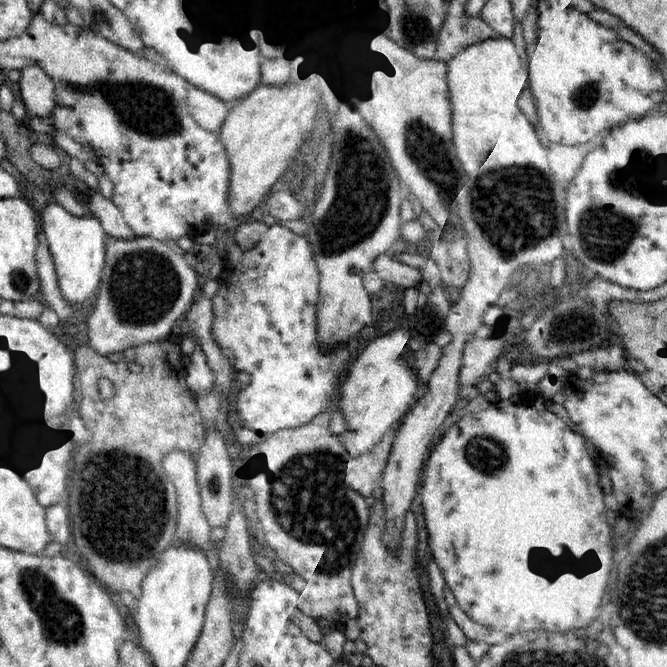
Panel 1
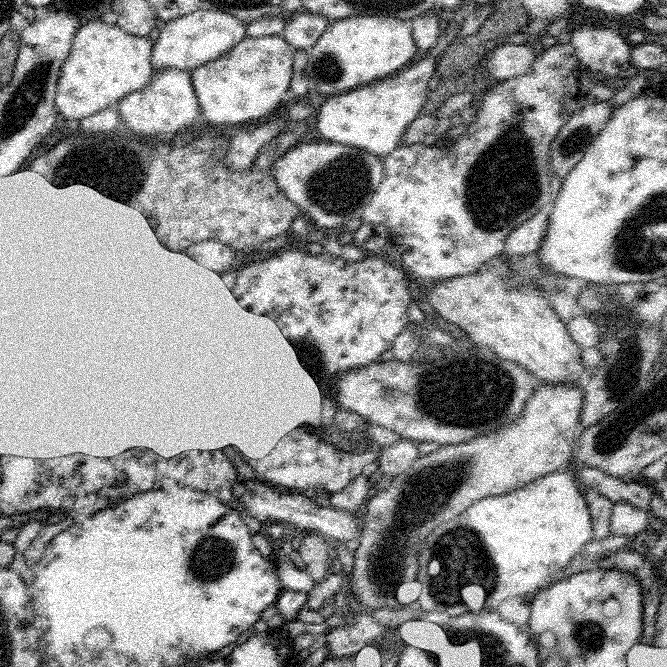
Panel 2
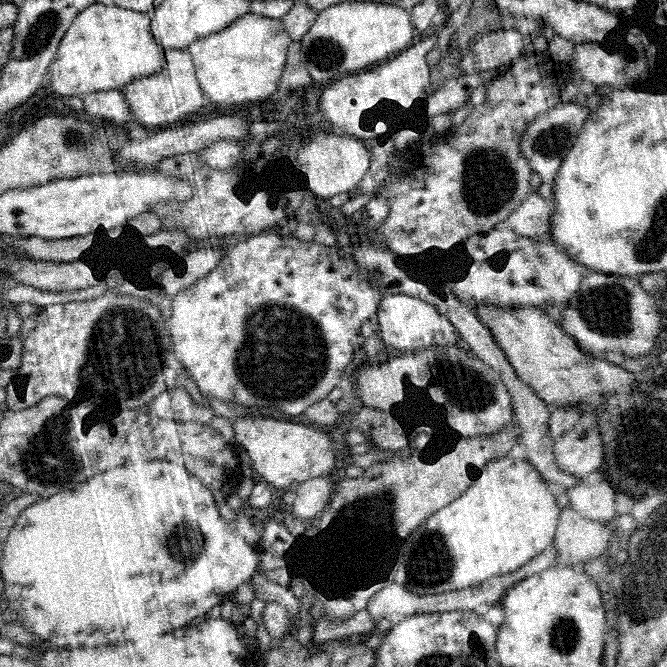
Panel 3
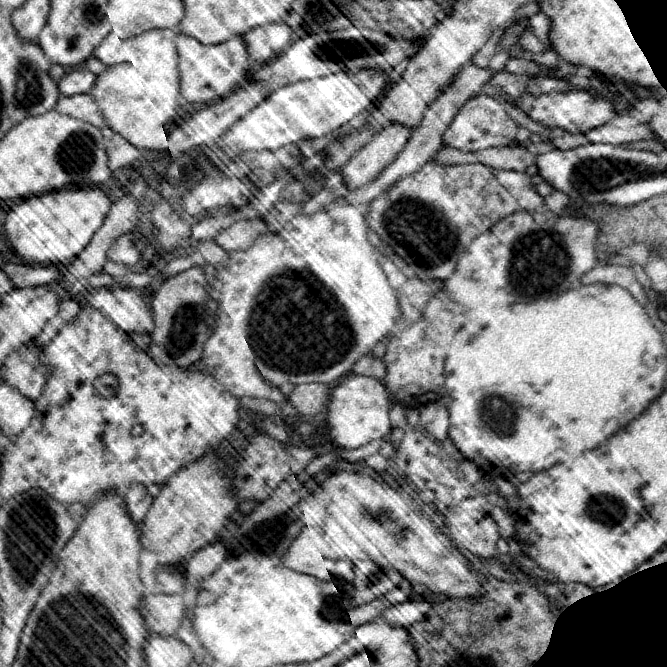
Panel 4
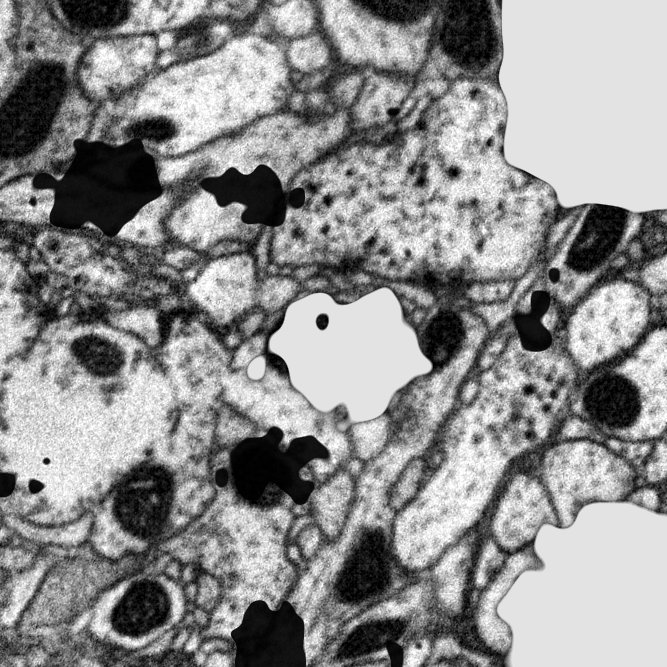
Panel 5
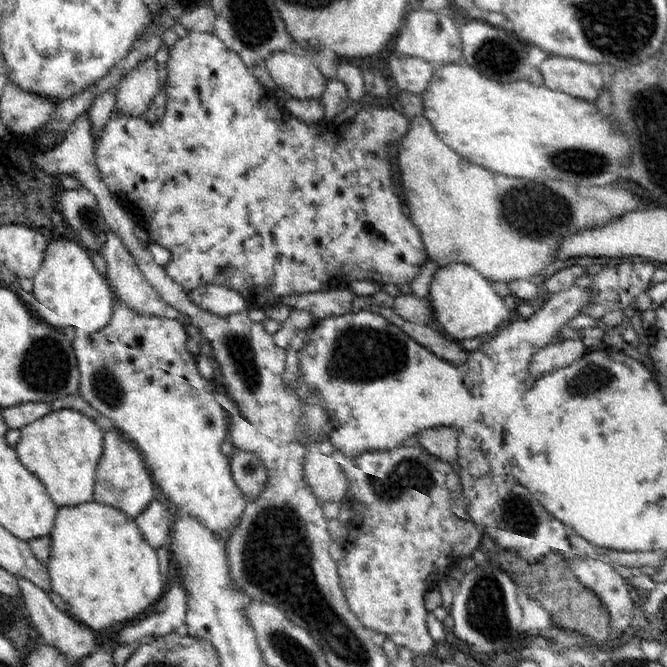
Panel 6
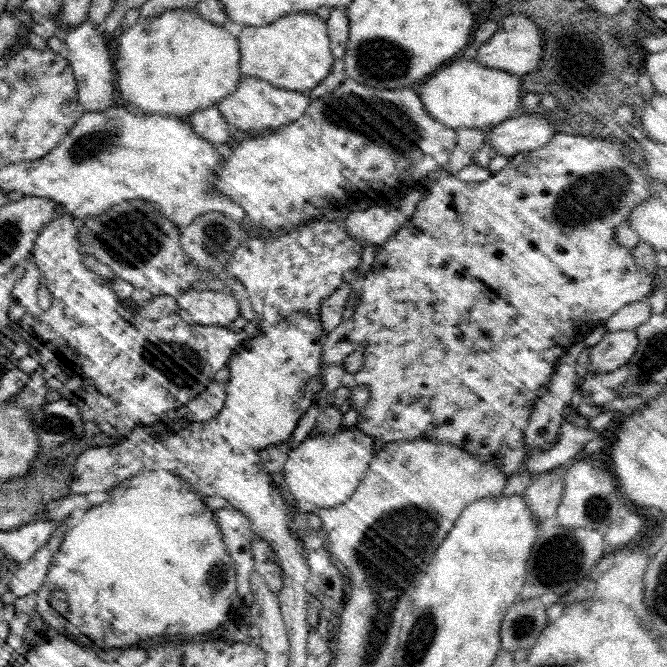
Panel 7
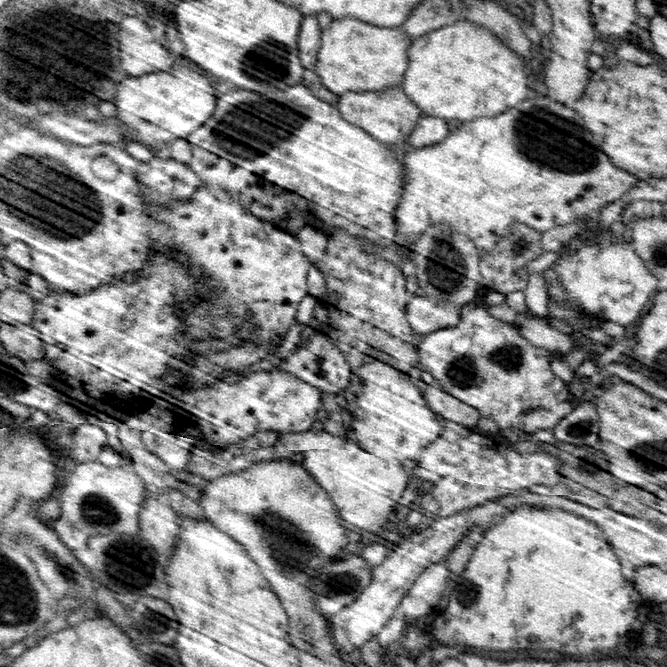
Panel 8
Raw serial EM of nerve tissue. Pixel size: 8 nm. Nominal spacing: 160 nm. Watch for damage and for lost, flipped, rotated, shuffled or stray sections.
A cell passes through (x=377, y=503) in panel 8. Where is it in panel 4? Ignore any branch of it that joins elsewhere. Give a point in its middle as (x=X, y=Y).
(x=359, y=408)

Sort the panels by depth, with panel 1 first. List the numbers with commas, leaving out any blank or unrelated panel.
1, 2, 3, 4, 5, 6, 7, 8

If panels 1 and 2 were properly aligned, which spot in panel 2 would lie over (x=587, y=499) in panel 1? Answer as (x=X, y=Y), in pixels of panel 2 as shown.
(x=175, y=651)

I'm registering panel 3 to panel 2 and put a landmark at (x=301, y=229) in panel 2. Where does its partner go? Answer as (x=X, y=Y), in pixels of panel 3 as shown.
(x=288, y=206)

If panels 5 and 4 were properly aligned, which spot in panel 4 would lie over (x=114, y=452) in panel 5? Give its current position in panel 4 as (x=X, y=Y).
(x=538, y=330)

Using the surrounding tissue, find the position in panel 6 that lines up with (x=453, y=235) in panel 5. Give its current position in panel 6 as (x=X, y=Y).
(x=231, y=229)

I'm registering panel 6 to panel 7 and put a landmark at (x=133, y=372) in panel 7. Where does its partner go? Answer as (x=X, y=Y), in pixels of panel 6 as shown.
(x=416, y=510)

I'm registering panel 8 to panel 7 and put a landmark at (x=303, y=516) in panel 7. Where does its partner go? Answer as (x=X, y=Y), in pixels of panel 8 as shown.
(x=378, y=518)

